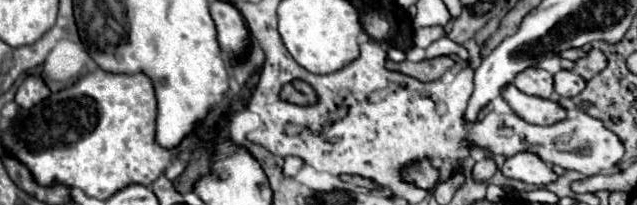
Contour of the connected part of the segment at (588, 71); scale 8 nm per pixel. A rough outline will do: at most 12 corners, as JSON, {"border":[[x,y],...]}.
{"border":[[600,49],[576,61],[574,71],[588,81],[608,63]]}

